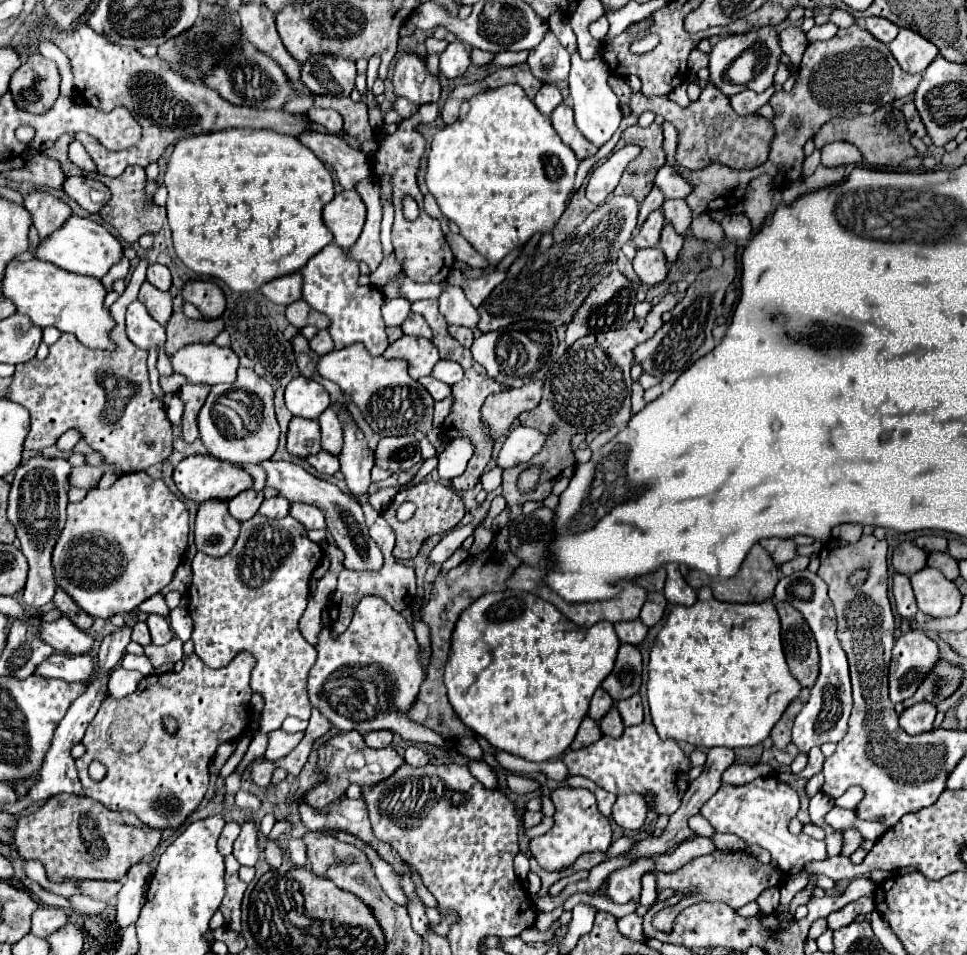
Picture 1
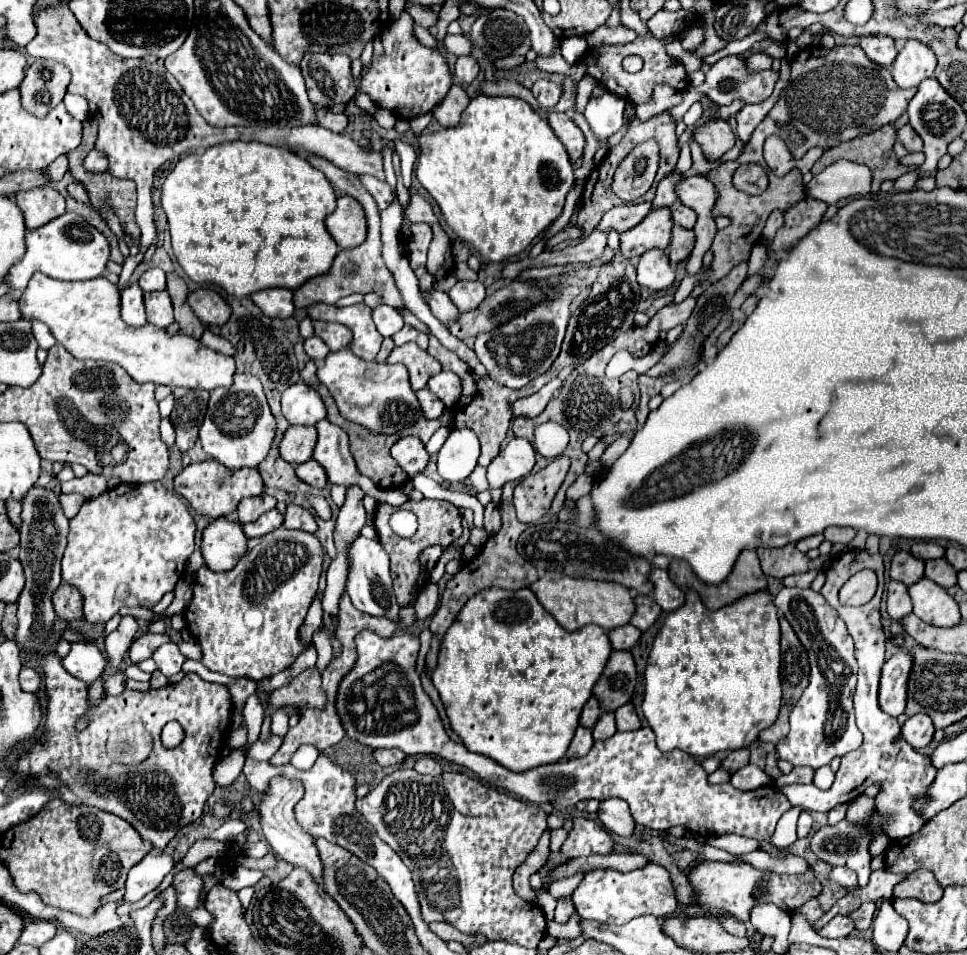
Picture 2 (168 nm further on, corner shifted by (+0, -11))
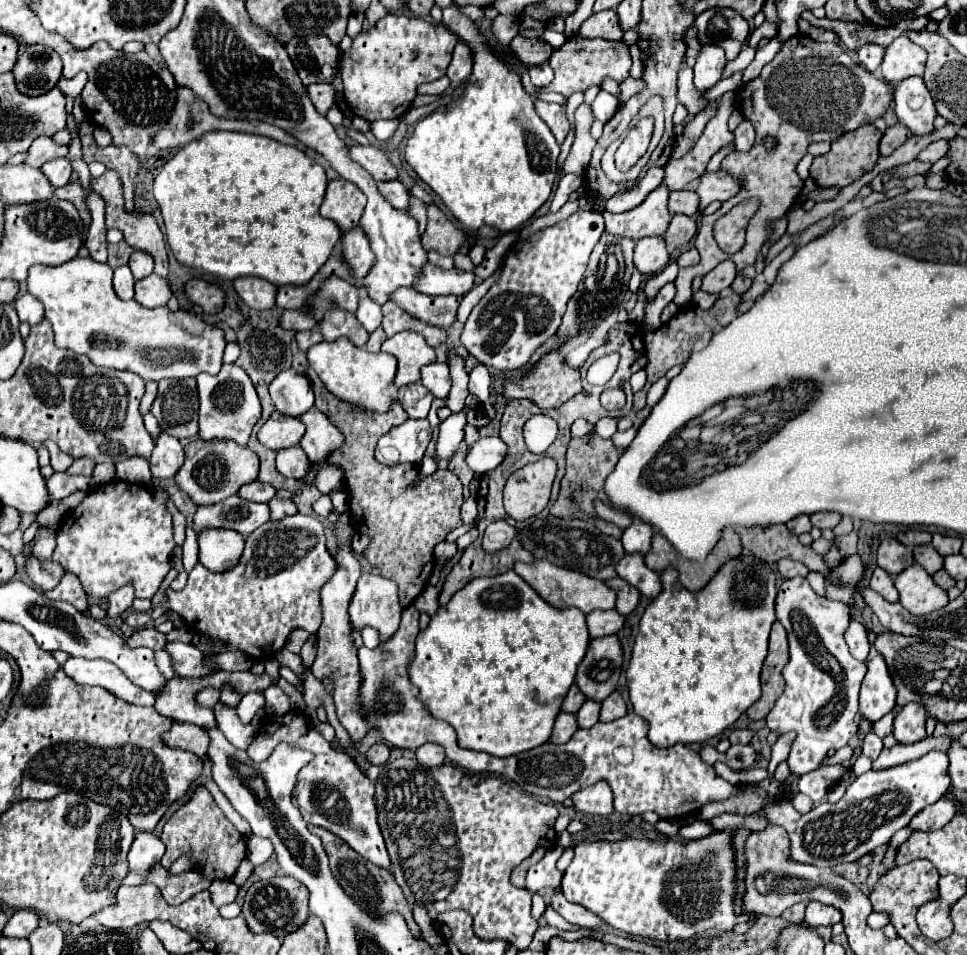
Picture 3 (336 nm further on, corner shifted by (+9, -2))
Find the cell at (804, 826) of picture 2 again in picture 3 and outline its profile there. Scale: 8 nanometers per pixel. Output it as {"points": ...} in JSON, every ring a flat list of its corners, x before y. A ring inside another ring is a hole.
{"points":[[799,793,796,798,791,801,791,803,793,807,801,814,808,813,814,805,813,801,808,798,807,795,802,793]]}

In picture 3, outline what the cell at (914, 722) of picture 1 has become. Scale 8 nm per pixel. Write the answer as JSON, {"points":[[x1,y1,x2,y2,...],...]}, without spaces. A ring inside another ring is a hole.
{"points":[[908,703,900,709,900,713,894,719,894,737,898,743,916,743,926,737,926,711,924,705]]}

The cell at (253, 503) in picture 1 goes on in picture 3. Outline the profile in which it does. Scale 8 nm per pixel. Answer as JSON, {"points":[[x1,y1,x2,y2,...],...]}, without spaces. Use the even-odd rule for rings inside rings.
{"points":[[262,481,248,483,238,491,238,497,246,499,246,501,254,501,254,503,268,503,274,495,276,495,276,489]]}

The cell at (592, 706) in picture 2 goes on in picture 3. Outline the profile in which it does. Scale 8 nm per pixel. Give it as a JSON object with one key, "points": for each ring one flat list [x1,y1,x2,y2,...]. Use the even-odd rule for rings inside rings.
{"points":[[572,685,570,691,568,691,568,695,566,695,566,699,564,699,564,703,562,703,562,711,576,713,584,705,584,701,586,701,584,693,576,685]]}

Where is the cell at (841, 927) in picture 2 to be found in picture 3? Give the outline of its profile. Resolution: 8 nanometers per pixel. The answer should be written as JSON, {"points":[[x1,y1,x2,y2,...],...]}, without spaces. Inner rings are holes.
{"points":[[810,901,806,907,804,923,808,927,826,927,826,925,836,925,840,921,842,921,842,913,836,907,830,907,818,901]]}

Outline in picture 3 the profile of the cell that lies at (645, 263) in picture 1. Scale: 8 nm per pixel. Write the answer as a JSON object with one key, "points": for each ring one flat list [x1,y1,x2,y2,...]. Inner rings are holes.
{"points":[[644,237,634,247,634,267,642,275,654,275,668,265,668,251,662,237]]}

